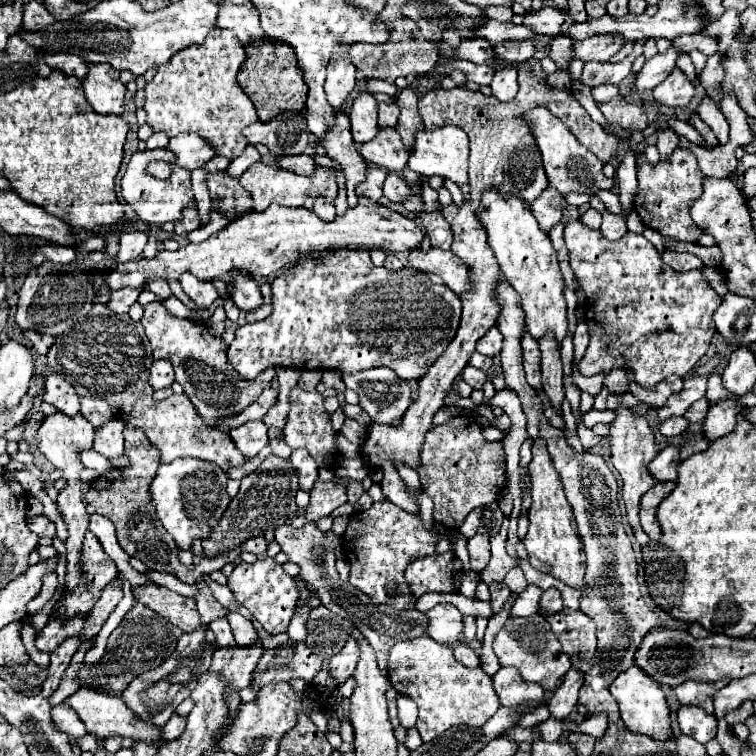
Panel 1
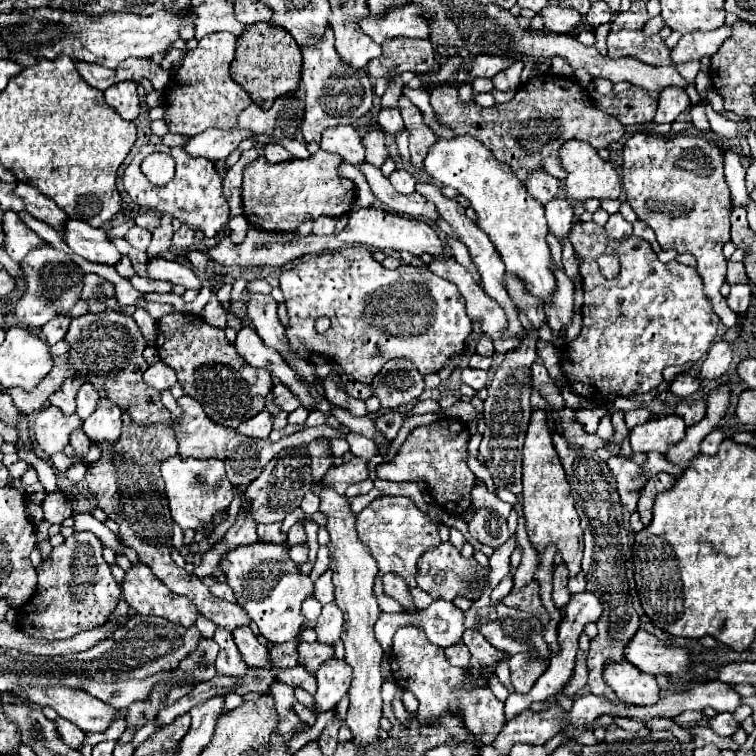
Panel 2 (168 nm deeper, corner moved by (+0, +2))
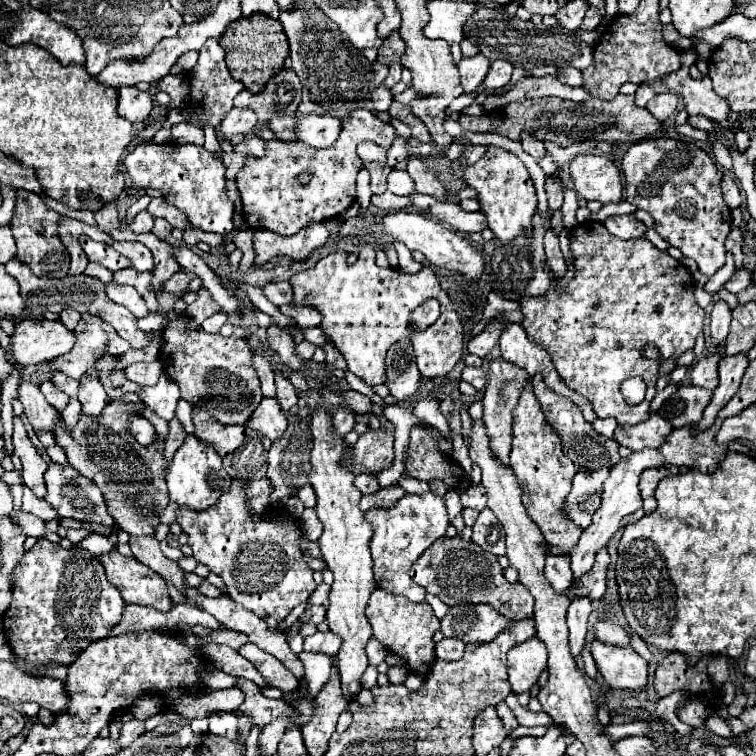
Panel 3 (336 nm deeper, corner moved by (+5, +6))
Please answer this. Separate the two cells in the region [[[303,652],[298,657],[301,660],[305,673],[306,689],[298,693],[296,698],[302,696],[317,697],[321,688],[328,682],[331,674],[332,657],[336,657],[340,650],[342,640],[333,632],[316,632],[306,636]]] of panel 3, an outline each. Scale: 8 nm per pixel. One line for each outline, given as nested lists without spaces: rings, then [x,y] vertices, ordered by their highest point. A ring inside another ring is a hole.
[[[316,632],[311,636],[306,636],[305,649],[309,652],[320,652],[328,656],[336,657],[340,650],[342,640],[333,632]]]
[[[304,648],[298,657],[305,670],[306,689],[303,694],[298,693],[296,698],[302,696],[317,697],[323,685],[330,678],[331,669],[334,666],[332,664],[332,656],[321,654],[320,652],[309,652]]]

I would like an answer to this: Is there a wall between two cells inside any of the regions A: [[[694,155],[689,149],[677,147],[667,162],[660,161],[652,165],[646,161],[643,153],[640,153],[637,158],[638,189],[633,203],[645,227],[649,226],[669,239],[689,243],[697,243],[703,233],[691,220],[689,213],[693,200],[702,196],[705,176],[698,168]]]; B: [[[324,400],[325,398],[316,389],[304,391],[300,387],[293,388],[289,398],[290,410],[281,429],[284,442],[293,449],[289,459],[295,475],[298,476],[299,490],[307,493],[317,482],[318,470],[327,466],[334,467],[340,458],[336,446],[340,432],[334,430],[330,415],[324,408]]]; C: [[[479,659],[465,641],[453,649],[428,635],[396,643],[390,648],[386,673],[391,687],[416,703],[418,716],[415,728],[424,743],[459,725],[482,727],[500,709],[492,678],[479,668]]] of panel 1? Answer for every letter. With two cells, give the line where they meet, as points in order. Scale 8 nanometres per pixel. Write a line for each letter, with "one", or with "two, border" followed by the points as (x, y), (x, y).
A: one
B: two, border (293, 449), (303, 448), (319, 468)
C: two, border (453, 649), (452, 653), (459, 661), (468, 667), (478, 667)

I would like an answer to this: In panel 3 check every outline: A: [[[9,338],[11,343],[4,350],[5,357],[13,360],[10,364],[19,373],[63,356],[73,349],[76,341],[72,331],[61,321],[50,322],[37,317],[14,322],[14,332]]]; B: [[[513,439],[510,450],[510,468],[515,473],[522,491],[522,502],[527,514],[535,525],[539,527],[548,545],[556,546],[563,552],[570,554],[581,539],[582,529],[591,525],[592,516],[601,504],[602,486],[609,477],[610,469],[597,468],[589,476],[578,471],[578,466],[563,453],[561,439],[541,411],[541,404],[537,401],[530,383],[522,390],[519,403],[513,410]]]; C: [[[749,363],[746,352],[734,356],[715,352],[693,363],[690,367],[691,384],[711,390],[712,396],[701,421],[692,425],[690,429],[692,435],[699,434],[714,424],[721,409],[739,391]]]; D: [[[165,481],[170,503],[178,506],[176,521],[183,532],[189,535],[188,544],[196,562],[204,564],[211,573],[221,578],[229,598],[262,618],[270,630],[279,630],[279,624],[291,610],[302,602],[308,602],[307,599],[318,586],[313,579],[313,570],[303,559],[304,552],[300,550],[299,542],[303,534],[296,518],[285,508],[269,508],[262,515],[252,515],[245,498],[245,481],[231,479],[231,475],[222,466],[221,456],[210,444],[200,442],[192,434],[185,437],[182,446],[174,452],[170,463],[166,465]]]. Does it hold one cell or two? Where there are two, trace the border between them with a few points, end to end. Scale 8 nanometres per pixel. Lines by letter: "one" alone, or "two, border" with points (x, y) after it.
A: one
B: two, border (577, 470), (572, 477), (571, 487), (564, 498), (563, 510), (574, 523), (582, 528)
C: two, border (721, 354), (717, 364), (717, 384), (713, 390)
D: two, border (232, 479), (229, 488), (207, 508), (195, 510), (186, 506), (178, 507)

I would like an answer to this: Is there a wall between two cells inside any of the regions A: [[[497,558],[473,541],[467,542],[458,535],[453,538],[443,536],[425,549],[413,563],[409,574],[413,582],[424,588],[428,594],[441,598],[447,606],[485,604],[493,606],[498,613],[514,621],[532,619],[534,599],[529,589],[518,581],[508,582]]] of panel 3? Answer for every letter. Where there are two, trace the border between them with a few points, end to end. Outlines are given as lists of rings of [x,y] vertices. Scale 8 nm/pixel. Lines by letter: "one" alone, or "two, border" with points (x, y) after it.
A: one

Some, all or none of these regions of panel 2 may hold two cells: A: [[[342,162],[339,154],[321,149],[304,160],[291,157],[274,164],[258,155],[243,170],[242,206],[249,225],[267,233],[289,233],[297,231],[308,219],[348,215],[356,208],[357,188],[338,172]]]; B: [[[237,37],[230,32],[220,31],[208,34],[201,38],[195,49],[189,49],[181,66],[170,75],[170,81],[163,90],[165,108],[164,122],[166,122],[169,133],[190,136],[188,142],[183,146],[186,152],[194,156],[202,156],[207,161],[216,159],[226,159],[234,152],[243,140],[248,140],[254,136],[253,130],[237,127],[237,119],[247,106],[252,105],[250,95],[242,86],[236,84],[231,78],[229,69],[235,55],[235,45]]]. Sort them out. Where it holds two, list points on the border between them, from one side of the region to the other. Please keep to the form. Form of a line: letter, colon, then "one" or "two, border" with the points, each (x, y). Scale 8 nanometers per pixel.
A: one
B: two, border (236, 127), (208, 128), (190, 137)

